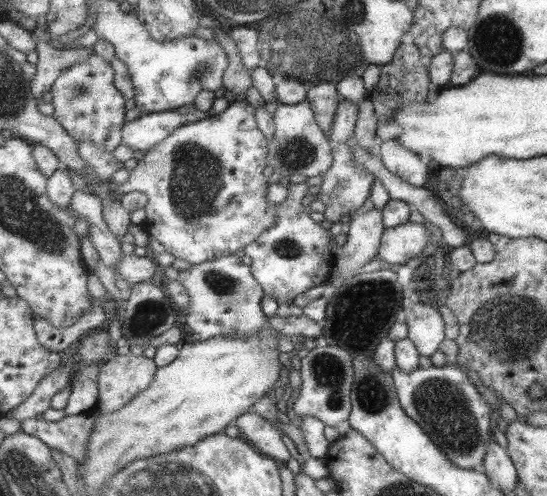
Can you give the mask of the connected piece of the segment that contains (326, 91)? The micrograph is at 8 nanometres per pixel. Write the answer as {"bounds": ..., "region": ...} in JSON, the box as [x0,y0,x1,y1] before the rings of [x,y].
{"bounds":[307,82,341,136],"region":[[[334,82],[316,84],[308,90],[307,100],[311,102],[316,121],[319,122],[320,126],[323,126],[324,132],[328,132],[328,136],[330,136],[332,124],[335,123],[336,112],[339,109],[341,99]]]}

